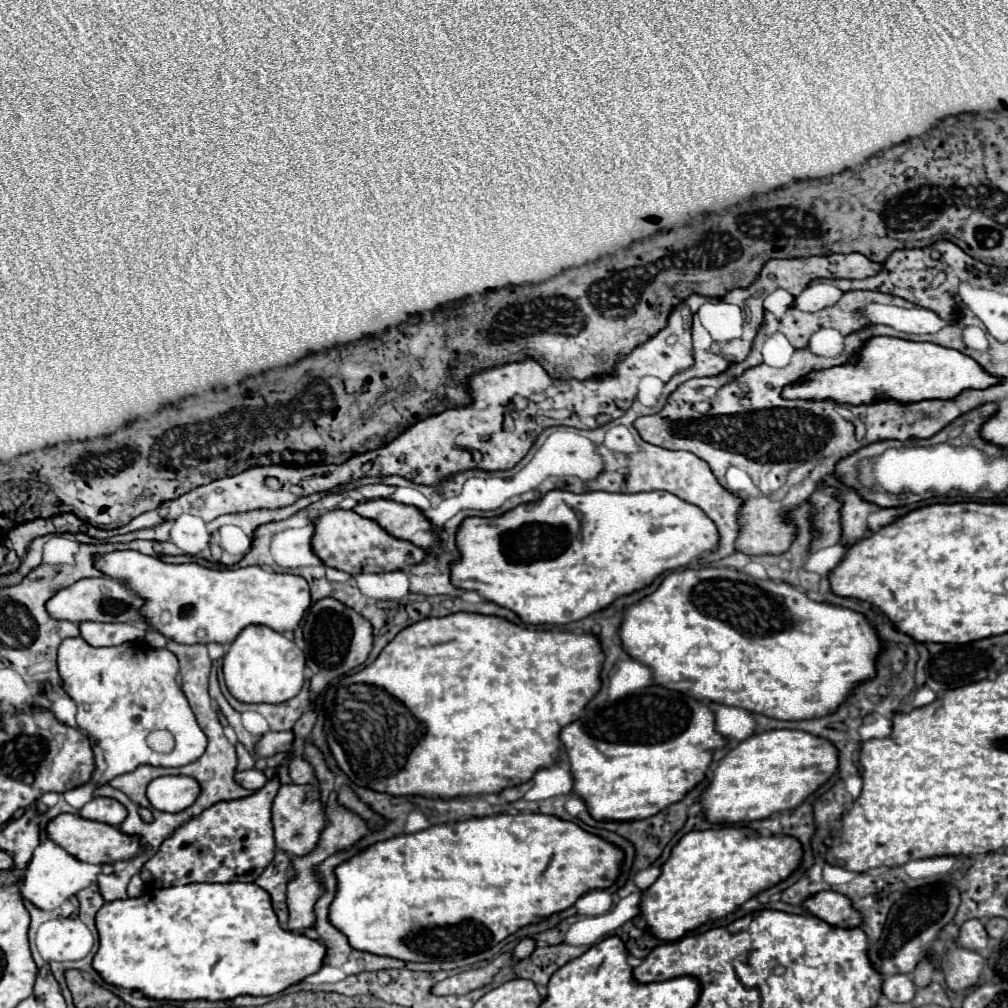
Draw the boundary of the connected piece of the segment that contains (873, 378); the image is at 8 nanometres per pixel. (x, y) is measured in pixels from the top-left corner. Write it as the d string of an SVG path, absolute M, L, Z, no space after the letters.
M874 337L860 351L858 363L846 363L824 371L812 371L804 383L790 385L782 391L784 397L794 399L834 399L838 403L860 405L878 397L892 397L896 401L922 401L922 399L952 399L962 389L986 389L998 383L968 355L940 347L934 343L912 343L896 337Z

